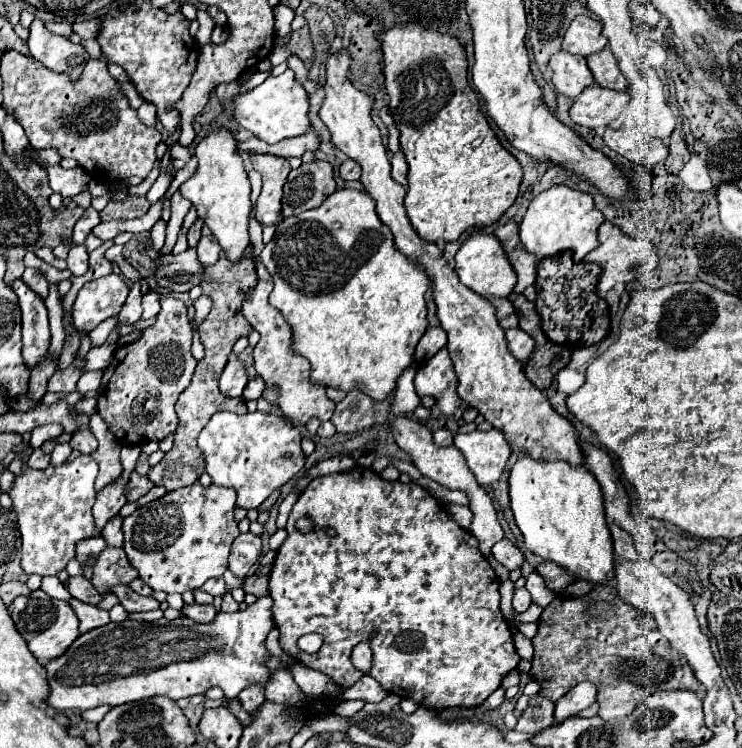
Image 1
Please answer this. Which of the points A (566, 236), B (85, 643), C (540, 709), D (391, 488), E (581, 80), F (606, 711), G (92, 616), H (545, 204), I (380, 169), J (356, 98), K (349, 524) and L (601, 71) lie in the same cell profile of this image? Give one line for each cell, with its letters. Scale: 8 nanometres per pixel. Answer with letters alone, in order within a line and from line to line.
A H
B
C
D K
E
F
G
I J
L

